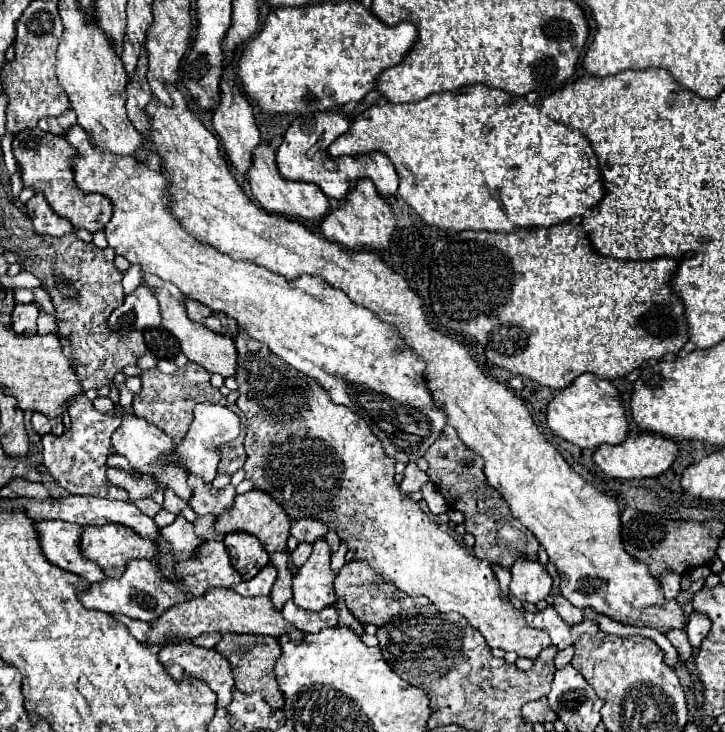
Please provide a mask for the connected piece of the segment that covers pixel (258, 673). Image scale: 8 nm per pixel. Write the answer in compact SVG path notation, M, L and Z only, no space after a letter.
M225 633L223 639L217 643L215 651L219 651L229 663L231 671L235 677L235 687L245 693L255 693L259 691L263 699L275 707L281 709L285 703L283 691L279 689L277 677L275 677L275 663L281 655L281 645L277 639L267 637L267 635L237 635L237 633Z

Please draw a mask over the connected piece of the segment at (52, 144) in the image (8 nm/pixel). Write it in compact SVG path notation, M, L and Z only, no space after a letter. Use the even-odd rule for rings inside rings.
M41 129L21 131L13 139L13 153L15 153L17 165L23 171L21 179L25 187L45 193L53 211L69 219L75 229L87 229L89 233L95 233L95 231L101 231L109 223L113 215L111 201L105 195L93 195L93 193L87 195L81 189L77 189L75 179L73 179L73 165L71 165L71 157L77 151L63 137L49 135Z

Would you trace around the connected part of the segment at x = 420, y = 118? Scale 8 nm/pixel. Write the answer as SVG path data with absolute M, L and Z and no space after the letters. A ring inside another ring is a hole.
M469 85L457 91L449 91L449 93L437 93L431 95L423 101L417 103L379 103L379 105L371 105L369 109L365 109L363 113L355 115L355 119L351 121L351 127L347 133L343 133L341 137L337 137L333 141L333 145L327 149L331 157L341 157L341 155L361 155L361 153L369 153L369 151L381 151L385 153L399 175L399 195L417 211L417 215L421 219L425 219L429 225L435 225L439 229L455 229L455 231L463 231L463 229L473 229L473 231L511 231L511 227L553 227L559 223L565 223L573 217L581 217L589 207L595 207L603 195L605 195L605 187L603 187L603 175L601 169L595 161L593 155L593 147L589 143L589 139L579 133L577 129L571 129L567 125L561 125L553 119L549 119L547 115L543 115L539 111L537 105L529 105L525 97L513 97L503 89L489 89L485 85Z

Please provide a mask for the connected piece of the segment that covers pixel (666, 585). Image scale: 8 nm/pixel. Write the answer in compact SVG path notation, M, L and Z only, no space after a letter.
M665 569L661 573L661 587L663 587L663 593L665 593L665 599L675 599L677 593L679 593L679 581L681 581L681 575L677 575L673 569Z

